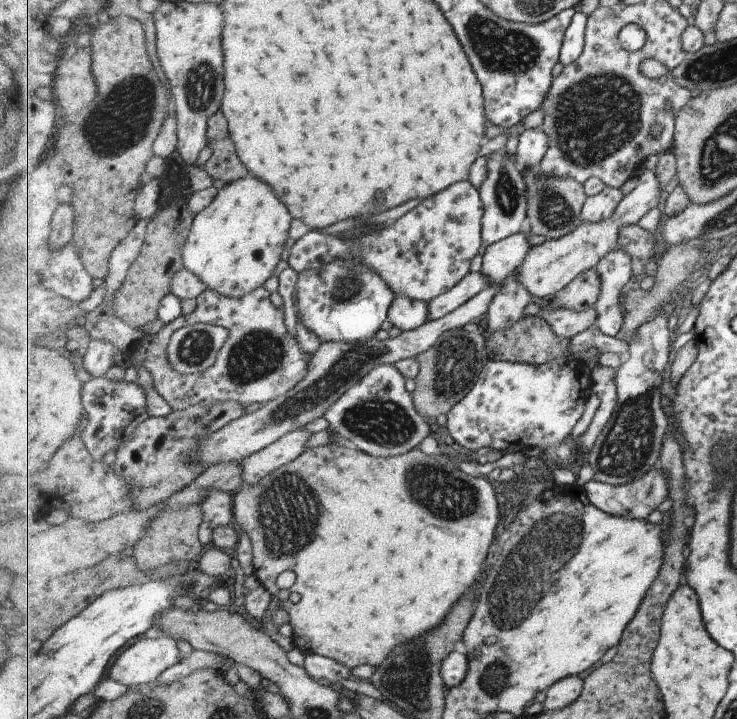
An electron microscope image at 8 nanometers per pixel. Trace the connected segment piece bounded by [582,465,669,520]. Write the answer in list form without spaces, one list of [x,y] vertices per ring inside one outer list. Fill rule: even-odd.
[[[659,465],[653,470],[649,470],[645,476],[626,484],[625,486],[613,486],[603,484],[591,479],[587,481],[582,488],[585,498],[589,500],[593,506],[601,508],[603,512],[608,512],[611,516],[621,516],[621,518],[633,518],[633,520],[645,520],[655,508],[659,508],[659,504],[663,504],[669,496],[669,476],[659,470]]]

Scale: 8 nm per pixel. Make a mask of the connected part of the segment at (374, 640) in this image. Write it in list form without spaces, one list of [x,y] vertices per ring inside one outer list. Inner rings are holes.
[[[329,443],[307,449],[297,460],[289,462],[275,470],[271,476],[263,478],[257,486],[242,486],[232,500],[233,522],[249,537],[253,554],[253,574],[262,586],[272,592],[272,596],[285,602],[285,610],[291,616],[291,624],[295,633],[295,647],[306,657],[310,654],[329,657],[350,669],[363,664],[371,664],[378,668],[385,658],[399,646],[411,640],[421,638],[423,634],[439,628],[445,622],[445,616],[455,608],[455,604],[484,577],[488,566],[488,556],[493,549],[493,540],[501,522],[501,506],[493,484],[483,476],[468,476],[455,468],[451,457],[445,454],[427,455],[416,447],[402,455],[389,457],[371,456],[361,449],[347,448]],[[283,572],[295,572],[296,581],[288,589],[277,586],[277,578]],[[299,594],[299,600],[293,596]]]

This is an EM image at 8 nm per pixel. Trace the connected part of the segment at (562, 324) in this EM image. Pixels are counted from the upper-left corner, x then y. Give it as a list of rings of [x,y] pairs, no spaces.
[[[542,307],[537,316],[545,319],[552,325],[552,329],[563,338],[577,336],[577,334],[591,328],[597,322],[597,310],[595,310],[595,307],[580,313],[567,310],[567,308],[547,310],[546,307]]]

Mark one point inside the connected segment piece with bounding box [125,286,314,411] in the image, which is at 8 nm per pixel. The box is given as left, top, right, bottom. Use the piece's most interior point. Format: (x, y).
(261, 361)

